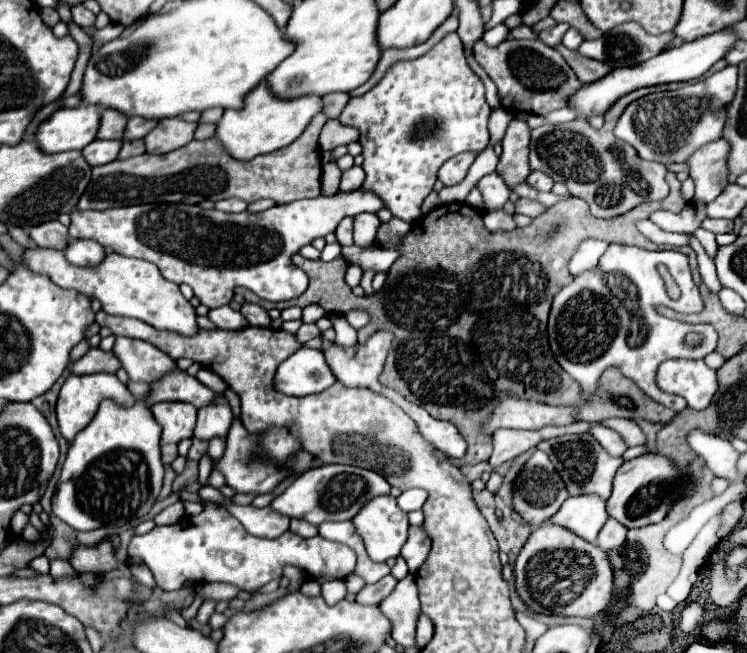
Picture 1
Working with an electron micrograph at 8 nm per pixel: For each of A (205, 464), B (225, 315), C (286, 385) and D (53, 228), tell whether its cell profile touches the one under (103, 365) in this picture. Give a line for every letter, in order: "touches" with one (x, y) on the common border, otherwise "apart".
A: apart
B: apart
C: apart
D: apart

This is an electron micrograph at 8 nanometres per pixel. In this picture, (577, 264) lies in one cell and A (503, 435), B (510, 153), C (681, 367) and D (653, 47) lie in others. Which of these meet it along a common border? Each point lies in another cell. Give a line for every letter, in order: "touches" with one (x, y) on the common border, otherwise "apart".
A: apart
B: apart
C: apart
D: apart

